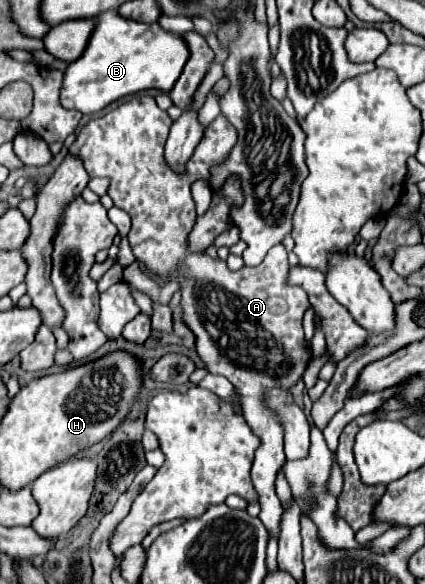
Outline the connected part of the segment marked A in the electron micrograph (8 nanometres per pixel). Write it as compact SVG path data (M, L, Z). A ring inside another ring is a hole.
M139 95L117 109L105 113L103 117L91 119L79 133L75 143L69 147L69 155L79 157L85 165L85 171L89 177L107 177L109 189L107 195L113 199L113 203L127 211L131 217L131 231L127 235L129 245L133 249L133 255L159 277L165 281L179 281L181 283L181 293L183 293L183 319L189 325L189 329L197 335L197 353L205 365L205 369L213 375L223 375L227 377L235 391L239 393L239 401L243 407L243 417L247 425L257 433L261 445L255 451L255 461L251 469L251 481L257 489L259 503L261 503L261 513L259 519L267 527L267 531L275 537L279 537L279 519L281 519L281 501L275 493L275 475L279 467L285 463L285 453L283 453L283 427L281 423L273 417L273 413L265 407L263 403L263 393L273 387L281 389L291 389L305 373L307 361L309 361L309 347L303 337L303 313L309 309L309 299L307 293L301 287L287 285L287 275L289 275L289 263L287 263L287 251L283 245L275 245L269 249L267 257L263 259L261 265L257 267L241 267L239 271L231 271L225 261L213 259L207 253L189 253L187 249L187 235L189 229L195 223L195 203L191 199L191 183L197 179L209 179L211 165L221 163L233 145L237 143L237 131L229 121L225 121L223 115L219 115L207 129L203 139L199 141L193 157L187 163L187 173L179 175L173 173L173 169L165 163L163 157L163 147L167 141L169 130L173 121L171 117L161 111L155 103L153 97L149 95Z

